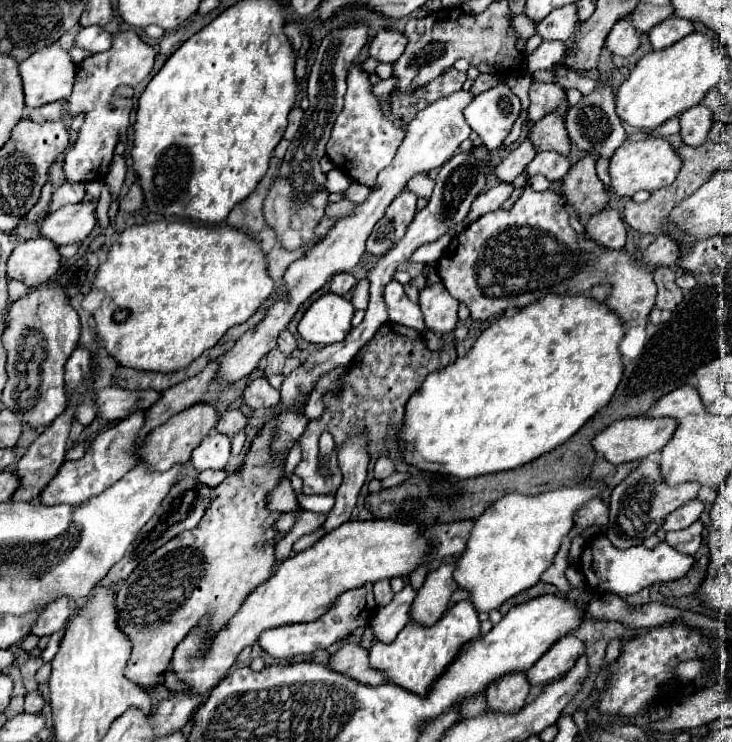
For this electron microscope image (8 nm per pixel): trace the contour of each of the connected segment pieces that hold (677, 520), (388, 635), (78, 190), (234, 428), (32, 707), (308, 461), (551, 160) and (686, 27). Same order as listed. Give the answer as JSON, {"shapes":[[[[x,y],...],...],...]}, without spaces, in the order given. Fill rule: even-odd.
{"shapes":[[[[698,498],[692,500],[692,502],[686,502],[682,508],[674,510],[674,512],[664,520],[662,530],[666,530],[666,532],[670,532],[670,530],[684,530],[686,526],[694,524],[694,522],[700,518],[702,510],[704,510],[704,504],[702,504]]],[[[404,578],[402,592],[394,594],[394,600],[386,608],[374,612],[372,630],[378,640],[382,640],[386,644],[392,642],[394,636],[408,624],[414,596],[416,596],[416,588],[408,582],[408,578]]],[[[62,184],[56,188],[54,196],[52,196],[52,204],[50,204],[50,212],[62,208],[62,206],[68,206],[68,204],[78,204],[82,202],[86,190],[84,190],[84,184]]],[[[228,410],[228,412],[224,412],[220,416],[220,420],[216,424],[216,430],[220,434],[226,434],[226,436],[232,438],[236,432],[240,432],[240,430],[246,428],[246,422],[248,420],[246,420],[246,416],[240,410]]],[[[32,692],[32,694],[26,696],[24,712],[32,712],[32,714],[36,714],[36,712],[42,710],[42,706],[44,706],[44,698],[42,698],[42,694],[40,694],[40,692]]],[[[382,324],[374,338],[358,352],[358,356],[352,360],[346,376],[342,392],[334,398],[326,400],[326,412],[318,420],[310,420],[306,432],[300,438],[302,446],[302,462],[296,466],[294,474],[302,478],[302,492],[304,494],[336,494],[342,474],[338,468],[338,452],[346,438],[364,436],[368,440],[368,452],[370,456],[378,456],[384,450],[388,432],[400,432],[404,426],[406,410],[404,404],[408,398],[422,386],[424,378],[436,370],[442,370],[450,366],[456,360],[456,348],[444,346],[440,352],[432,352],[426,348],[424,338],[418,330],[400,326],[400,324]],[[322,432],[330,432],[334,436],[334,452],[328,458],[328,476],[322,476],[318,472],[318,438]]],[[[554,150],[538,152],[536,158],[526,166],[528,180],[536,174],[546,176],[550,182],[562,182],[566,178],[566,172],[570,170],[570,160],[564,154],[558,154]]],[[[670,16],[670,18],[666,18],[662,24],[654,26],[654,28],[648,32],[648,40],[650,40],[650,44],[654,46],[654,50],[664,50],[664,48],[668,48],[670,44],[678,42],[680,38],[688,36],[690,32],[694,32],[690,20],[678,18],[678,16]]]]}

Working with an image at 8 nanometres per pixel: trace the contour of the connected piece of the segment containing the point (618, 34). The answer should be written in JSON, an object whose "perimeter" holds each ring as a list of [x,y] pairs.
{"perimeter":[[[622,18],[610,30],[606,38],[606,48],[618,56],[632,56],[640,46],[640,40],[642,40],[642,32],[638,32],[628,18]]]}

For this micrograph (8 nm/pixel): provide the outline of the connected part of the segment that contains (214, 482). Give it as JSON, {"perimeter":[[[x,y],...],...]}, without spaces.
{"perimeter":[[[204,470],[204,472],[198,474],[198,482],[200,482],[200,484],[206,484],[208,488],[214,488],[214,486],[218,486],[226,476],[228,476],[228,474],[226,474],[224,470],[218,470],[218,472],[216,472],[216,470]]]}

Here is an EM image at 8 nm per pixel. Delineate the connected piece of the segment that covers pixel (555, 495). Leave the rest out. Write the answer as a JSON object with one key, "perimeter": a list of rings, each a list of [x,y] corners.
{"perimeter":[[[586,480],[536,496],[506,494],[490,504],[476,520],[466,552],[458,560],[458,568],[454,572],[458,586],[470,590],[470,602],[474,608],[490,612],[500,608],[508,598],[534,586],[542,572],[552,566],[564,536],[574,528],[574,516],[586,502],[602,498],[602,492],[606,490],[604,482],[592,484]]]}

